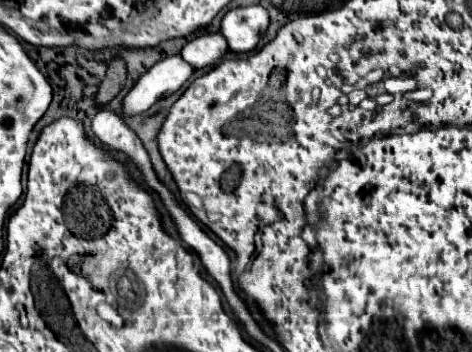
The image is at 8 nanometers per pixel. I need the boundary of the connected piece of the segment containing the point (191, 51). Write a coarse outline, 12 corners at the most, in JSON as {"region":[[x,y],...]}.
{"region":[[220,32],[192,38],[182,56],[194,68],[214,66],[226,54]]}

